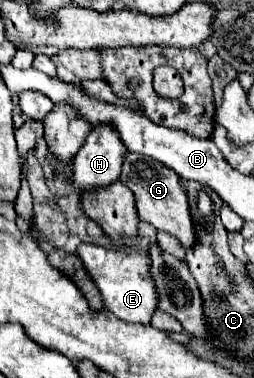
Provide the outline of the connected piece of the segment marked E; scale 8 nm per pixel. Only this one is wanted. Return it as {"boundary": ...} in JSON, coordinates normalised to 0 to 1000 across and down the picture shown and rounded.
{"boundary":[[[512,638],[512,659],[480,659],[480,664],[441,664],[441,659],[409,659],[394,648],[354,648],[354,643],[323,643],[299,659],[299,675],[315,680],[339,722],[362,733],[362,743],[378,749],[409,812],[449,828],[465,844],[496,849],[496,854],[559,854],[583,860],[598,844],[598,828],[614,823],[614,802],[622,802],[622,780],[614,780],[614,759],[583,728],[591,712],[591,675],[559,669],[551,659],[520,659],[535,653],[535,638]]]}

